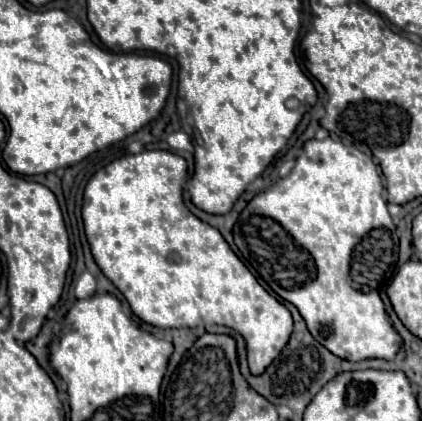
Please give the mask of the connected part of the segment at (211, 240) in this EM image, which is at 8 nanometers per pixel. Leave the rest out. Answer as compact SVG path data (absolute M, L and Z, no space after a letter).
M165 150L126 154L99 169L85 187L81 213L91 253L141 321L155 327L217 323L235 329L245 339L251 373L261 375L289 341L291 313L259 285L221 233L185 207L185 177L185 159Z

